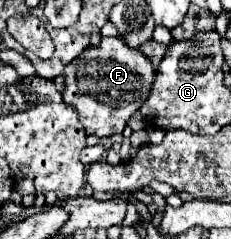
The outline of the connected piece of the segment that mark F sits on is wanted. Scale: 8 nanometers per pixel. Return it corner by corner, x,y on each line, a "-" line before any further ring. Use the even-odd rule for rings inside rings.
118,37
104,39
112,39
112,43
100,43
98,47
82,51
54,79
54,85
62,93
62,101
78,111
78,119
82,121
86,135
96,137
110,137
124,131
130,117
136,113
142,101
146,101
156,75
150,59
144,53
130,49

